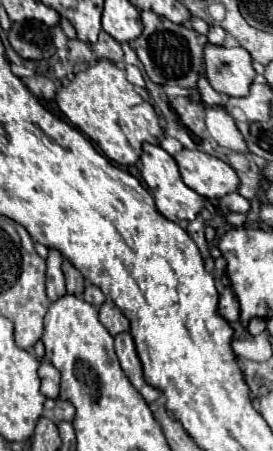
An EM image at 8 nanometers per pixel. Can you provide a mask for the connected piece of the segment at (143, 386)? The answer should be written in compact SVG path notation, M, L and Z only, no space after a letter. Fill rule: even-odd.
M121 332L115 336L115 350L117 350L117 358L121 362L123 372L127 374L131 384L137 388L137 392L147 400L147 404L151 404L155 398L159 398L161 392L151 388L143 378L141 360L135 352L135 342L133 342L133 336L129 332Z

